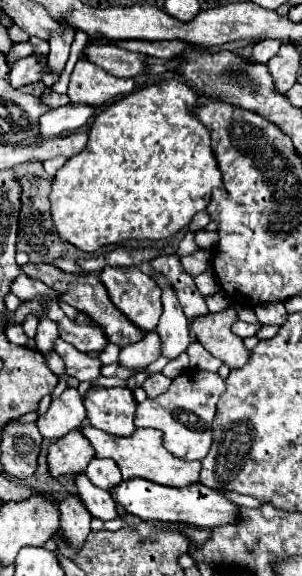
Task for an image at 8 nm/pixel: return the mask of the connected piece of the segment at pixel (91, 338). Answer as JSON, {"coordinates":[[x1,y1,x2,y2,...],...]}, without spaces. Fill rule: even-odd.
{"coordinates":[[55,299,51,301,51,305,47,305,47,317,59,325,61,339,71,343,81,353,101,351,107,345,107,339,105,339,103,331,99,331,93,325,79,325,79,323,69,321]]}

